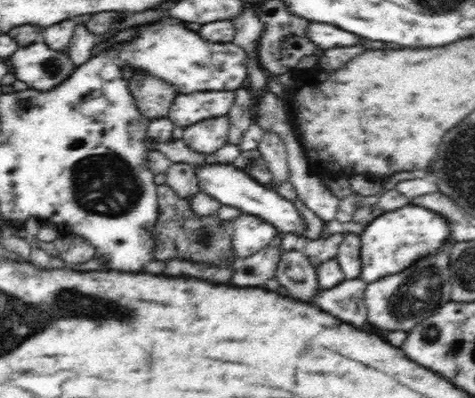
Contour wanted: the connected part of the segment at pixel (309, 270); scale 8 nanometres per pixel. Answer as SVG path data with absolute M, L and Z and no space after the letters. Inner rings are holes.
M299 246L281 256L275 277L279 284L287 289L289 297L301 302L313 302L317 292L322 290L317 282L316 267L302 253Z

